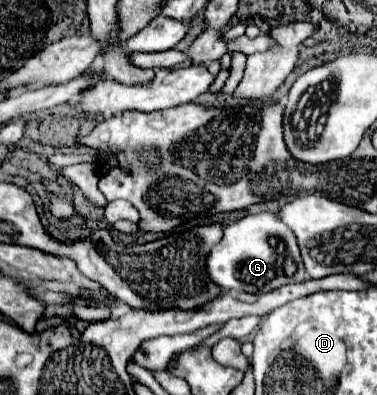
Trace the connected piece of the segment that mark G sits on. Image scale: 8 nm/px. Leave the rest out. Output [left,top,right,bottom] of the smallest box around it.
[205,212,307,296]

